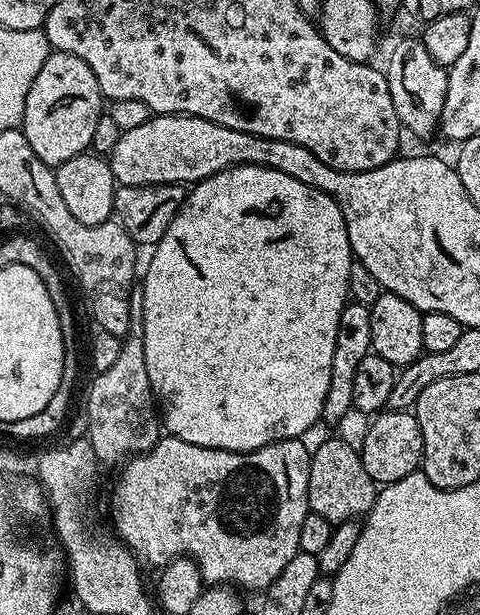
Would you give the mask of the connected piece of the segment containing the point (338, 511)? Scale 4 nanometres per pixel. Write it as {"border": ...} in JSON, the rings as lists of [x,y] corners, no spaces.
{"border":[[[333,437],[322,443],[318,449],[312,450],[309,458],[309,482],[307,495],[310,510],[323,519],[334,523],[364,518],[371,511],[379,492],[376,481],[367,475],[367,467],[363,467],[361,454],[345,441]]]}

